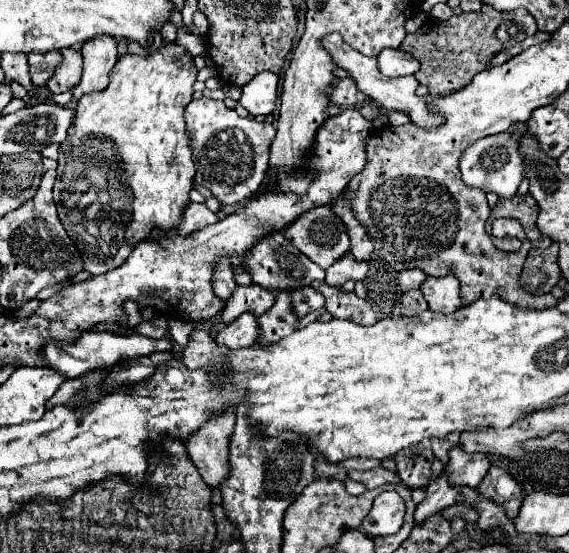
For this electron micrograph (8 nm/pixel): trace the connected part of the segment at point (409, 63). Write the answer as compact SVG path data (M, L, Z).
M383 49L377 57L379 69L387 77L403 77L403 75L413 75L419 71L419 63L413 55L401 49Z

